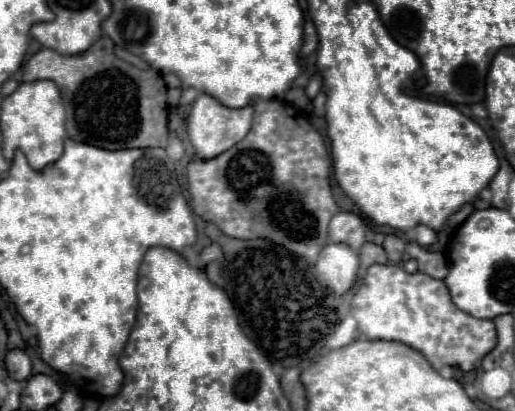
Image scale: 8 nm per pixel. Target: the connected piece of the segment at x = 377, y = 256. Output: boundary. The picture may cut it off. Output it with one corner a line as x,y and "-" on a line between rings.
366,242
366,244
362,246
360,254
362,254
362,268
360,268
362,272
366,272
370,264
386,264
386,262
388,262
384,248
382,248
382,246
376,246
376,244
372,244
372,242

